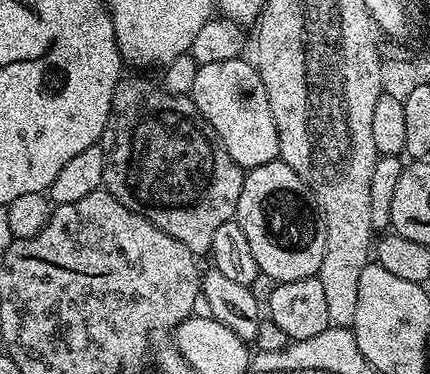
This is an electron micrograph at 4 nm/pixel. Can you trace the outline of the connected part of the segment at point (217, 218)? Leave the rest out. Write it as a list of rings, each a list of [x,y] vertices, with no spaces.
[[[126,75],[117,81],[107,126],[99,141],[105,155],[103,187],[115,199],[123,202],[127,210],[147,218],[159,226],[159,230],[171,234],[171,238],[179,238],[187,250],[195,254],[208,253],[215,230],[219,230],[223,222],[236,217],[246,169],[240,168],[231,154],[227,154],[188,95],[167,92],[160,83],[152,84],[141,77],[144,75],[133,75],[137,76]]]

